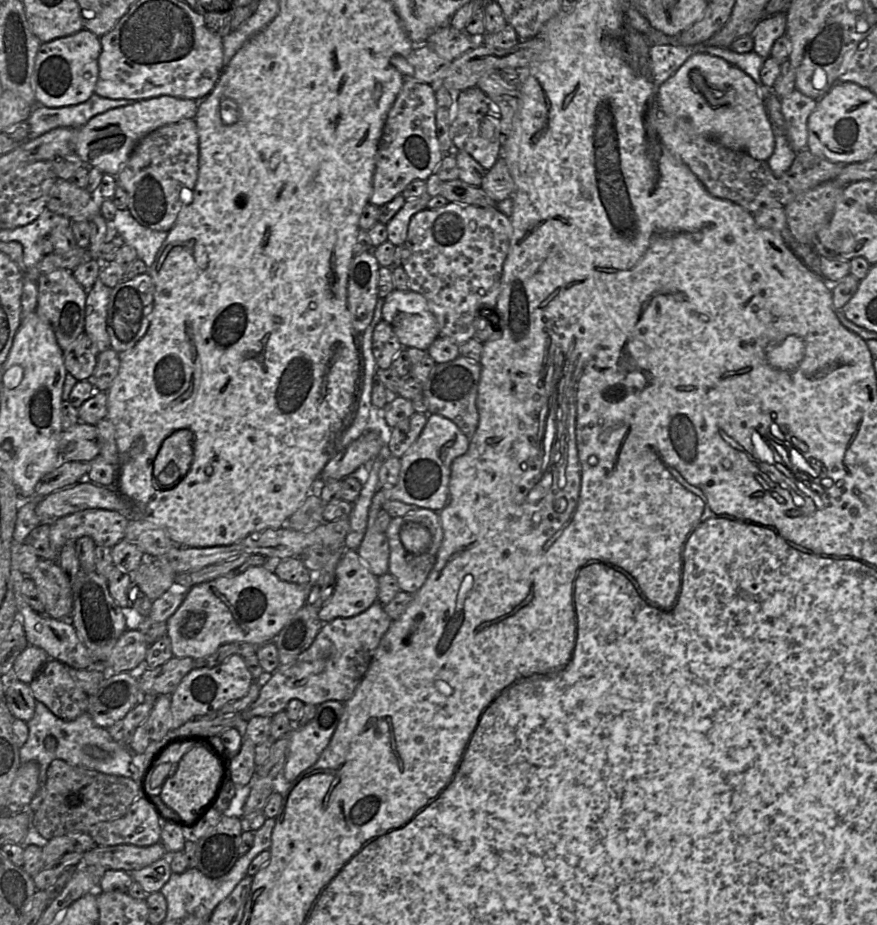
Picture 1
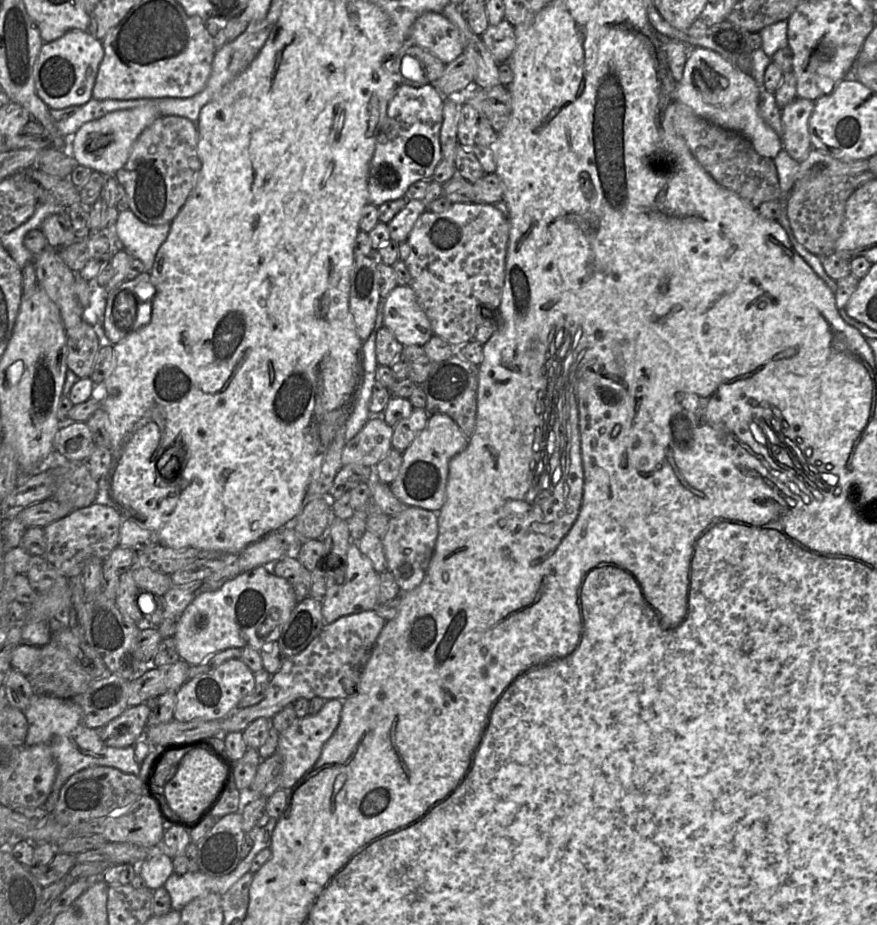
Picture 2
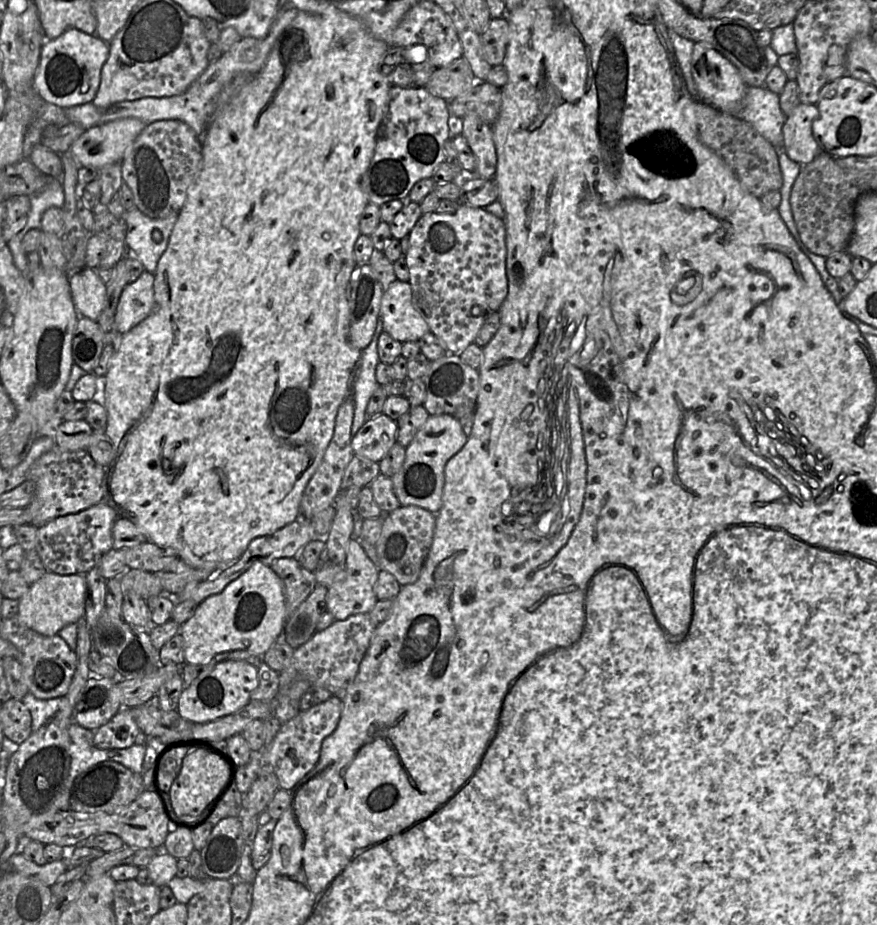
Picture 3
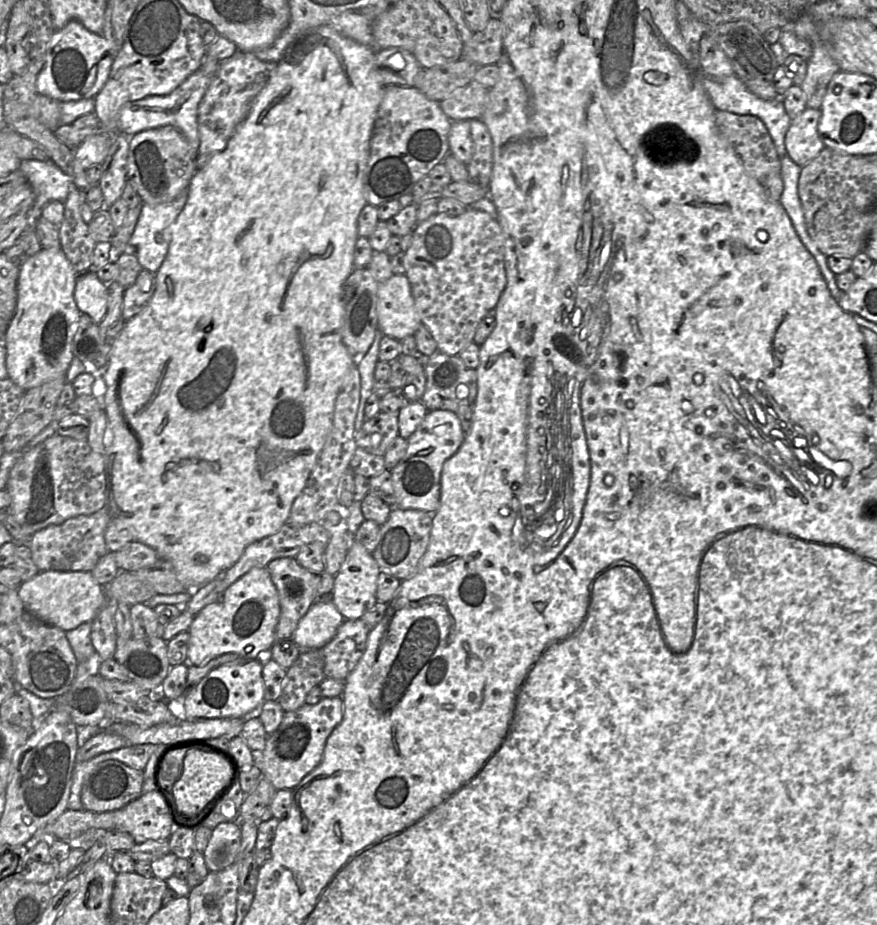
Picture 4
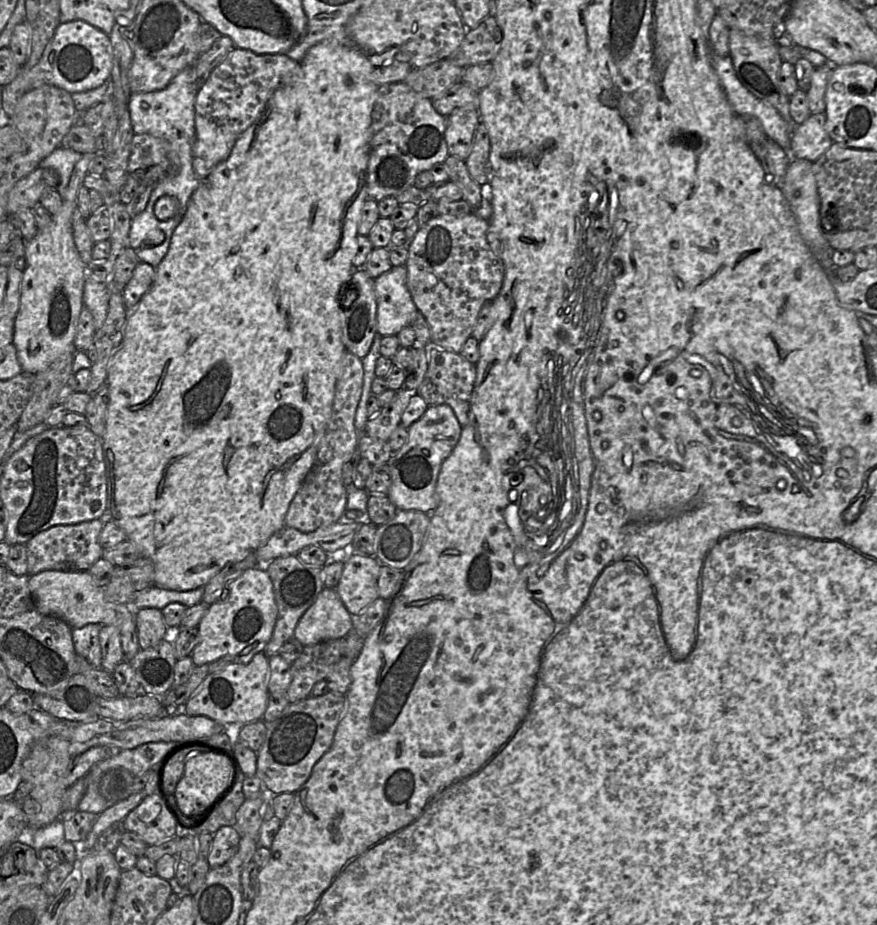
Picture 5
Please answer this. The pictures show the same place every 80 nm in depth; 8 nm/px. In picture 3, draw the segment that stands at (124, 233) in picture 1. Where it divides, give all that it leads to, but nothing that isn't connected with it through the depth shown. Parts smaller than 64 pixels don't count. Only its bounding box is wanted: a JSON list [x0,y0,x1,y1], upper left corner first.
[123,208,179,273]

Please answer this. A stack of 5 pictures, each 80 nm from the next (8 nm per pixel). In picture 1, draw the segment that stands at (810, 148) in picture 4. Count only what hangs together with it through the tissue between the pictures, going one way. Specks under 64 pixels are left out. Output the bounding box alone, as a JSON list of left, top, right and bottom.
[780,89,817,154]

